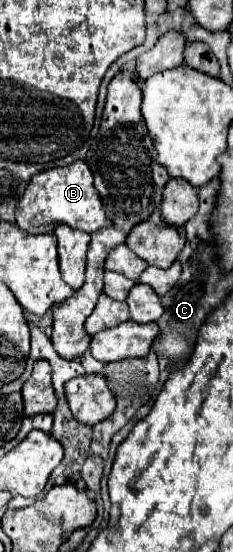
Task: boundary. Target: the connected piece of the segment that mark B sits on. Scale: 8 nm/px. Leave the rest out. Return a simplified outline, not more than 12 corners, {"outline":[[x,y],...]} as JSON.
{"outline":[[88,164],[32,176],[16,208],[28,234],[106,228]]}

